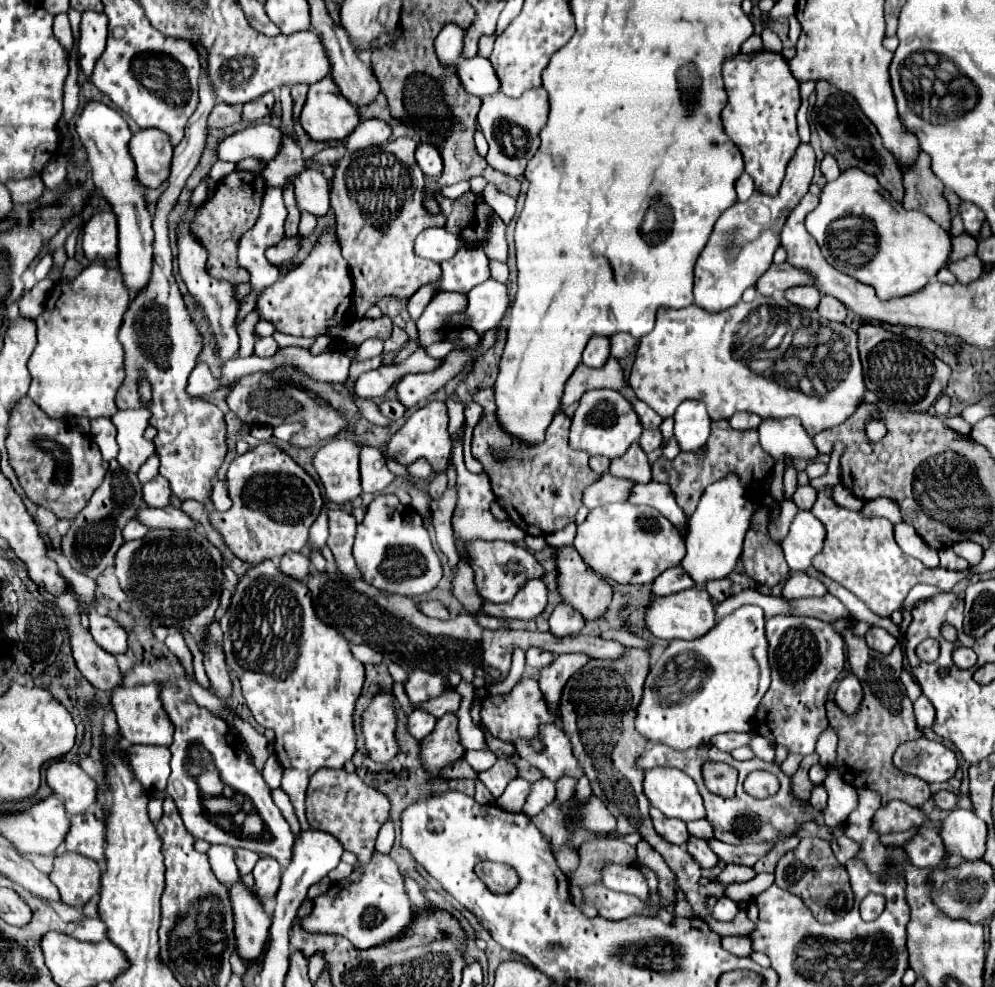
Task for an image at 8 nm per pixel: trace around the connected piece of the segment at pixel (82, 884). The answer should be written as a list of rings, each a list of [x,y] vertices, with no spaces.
[[[66,852],[56,858],[50,880],[60,890],[62,902],[70,906],[84,906],[100,890],[100,866],[94,860]]]

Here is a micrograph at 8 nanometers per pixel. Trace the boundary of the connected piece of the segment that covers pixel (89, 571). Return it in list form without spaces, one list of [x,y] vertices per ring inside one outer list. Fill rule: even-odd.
[[[110,460],[110,470],[102,482],[102,486],[94,492],[90,502],[78,516],[74,518],[72,526],[68,528],[66,536],[62,538],[62,552],[70,560],[70,564],[84,572],[90,578],[98,578],[110,562],[114,562],[114,554],[122,546],[122,528],[124,524],[134,518],[136,510],[144,506],[142,500],[142,484],[138,482],[136,474],[120,468],[116,460]]]

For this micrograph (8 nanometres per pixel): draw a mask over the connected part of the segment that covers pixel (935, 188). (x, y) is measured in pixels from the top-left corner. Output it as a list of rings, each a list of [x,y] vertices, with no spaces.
[[[926,152],[920,154],[918,164],[904,176],[904,208],[920,210],[928,214],[938,226],[942,226],[950,234],[950,208],[944,200],[944,184],[936,180],[930,170],[930,156]]]

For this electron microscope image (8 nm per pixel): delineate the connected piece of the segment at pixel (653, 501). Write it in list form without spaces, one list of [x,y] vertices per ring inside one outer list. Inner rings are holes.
[[[648,482],[648,484],[636,484],[636,492],[632,492],[632,504],[646,504],[656,508],[664,518],[668,518],[674,528],[686,536],[686,514],[682,512],[682,508],[676,504],[672,490],[668,488],[668,484],[660,484],[660,482]]]

